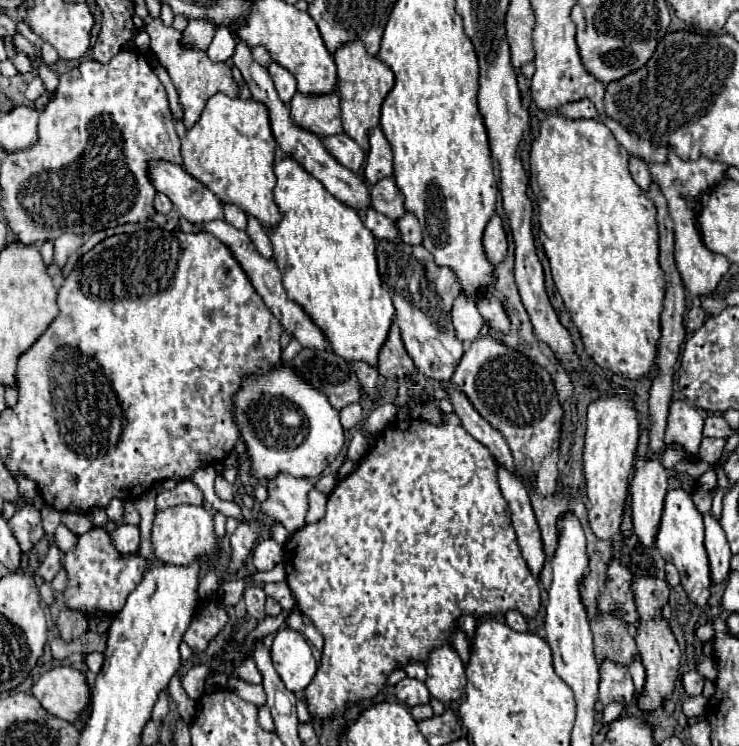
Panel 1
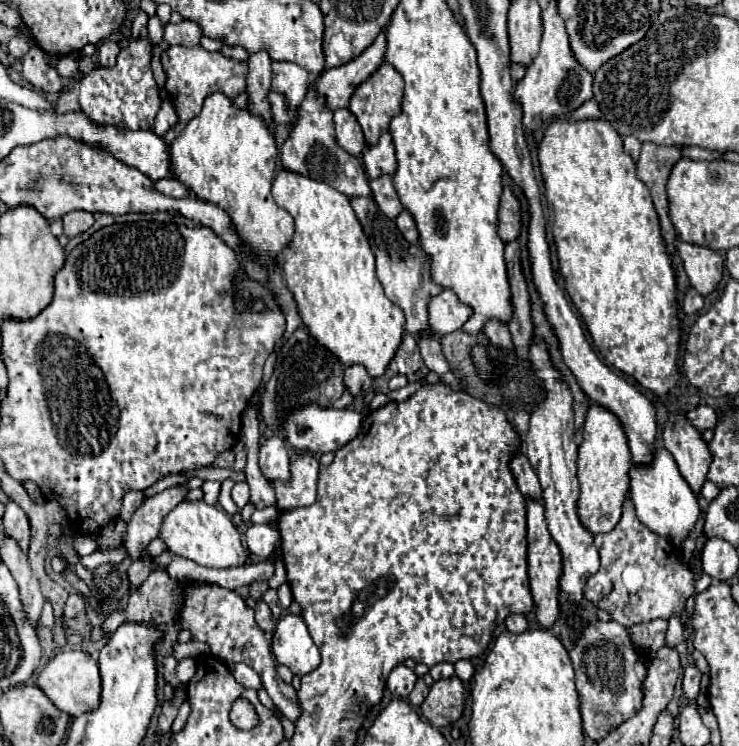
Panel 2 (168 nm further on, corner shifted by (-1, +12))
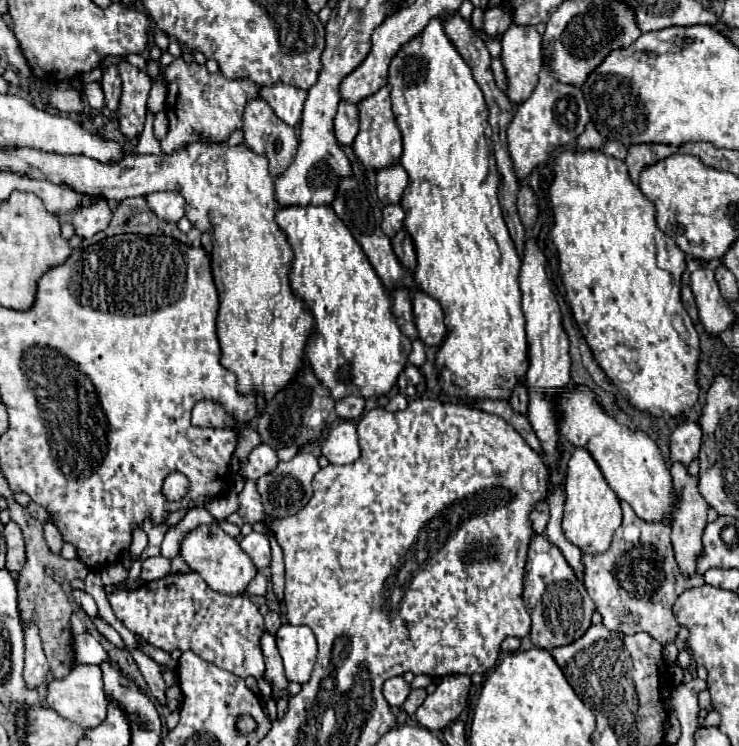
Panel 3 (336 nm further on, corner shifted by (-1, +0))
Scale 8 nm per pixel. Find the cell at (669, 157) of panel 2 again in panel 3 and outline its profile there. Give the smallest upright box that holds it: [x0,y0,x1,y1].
[624,144,678,182]

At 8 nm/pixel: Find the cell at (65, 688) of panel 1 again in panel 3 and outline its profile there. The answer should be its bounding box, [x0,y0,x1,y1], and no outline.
[48,664,108,730]

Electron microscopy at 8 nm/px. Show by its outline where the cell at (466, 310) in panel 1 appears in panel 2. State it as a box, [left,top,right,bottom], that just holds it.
[428,290,470,334]

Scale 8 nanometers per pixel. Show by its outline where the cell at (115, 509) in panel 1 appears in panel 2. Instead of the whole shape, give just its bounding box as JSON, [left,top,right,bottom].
[120,490,144,522]

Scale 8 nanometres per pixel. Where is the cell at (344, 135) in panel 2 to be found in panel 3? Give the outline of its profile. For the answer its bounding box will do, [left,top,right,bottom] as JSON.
[334,100,358,144]

